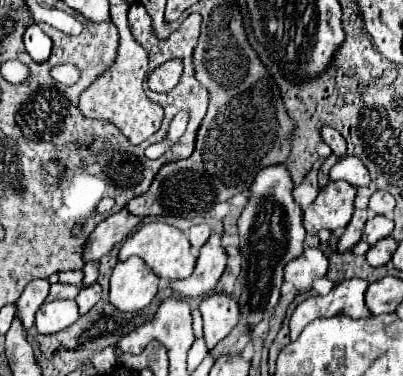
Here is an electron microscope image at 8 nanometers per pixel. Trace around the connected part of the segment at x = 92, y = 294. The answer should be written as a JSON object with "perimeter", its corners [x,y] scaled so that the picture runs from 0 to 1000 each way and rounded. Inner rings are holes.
{"perimeter":[[[238,750],[238,755],[228,755],[228,761],[213,761],[213,766],[203,766],[199,777],[194,777],[194,787],[189,787],[189,809],[194,809],[194,819],[199,819],[199,835],[213,835],[243,798],[248,798],[248,755]]]}

